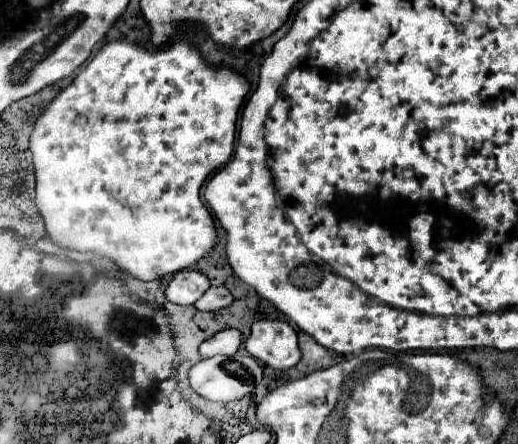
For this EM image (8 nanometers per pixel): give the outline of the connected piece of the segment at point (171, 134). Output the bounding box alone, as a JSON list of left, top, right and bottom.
[30,39,250,281]

